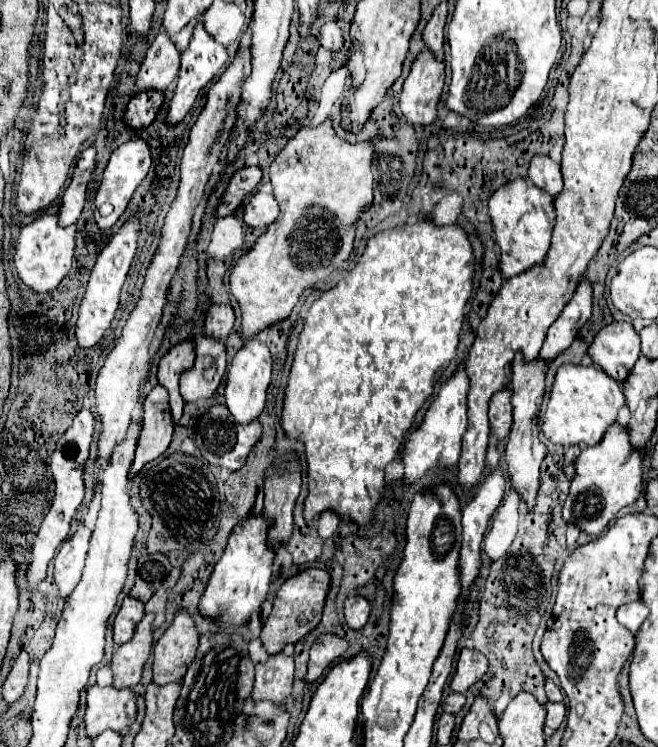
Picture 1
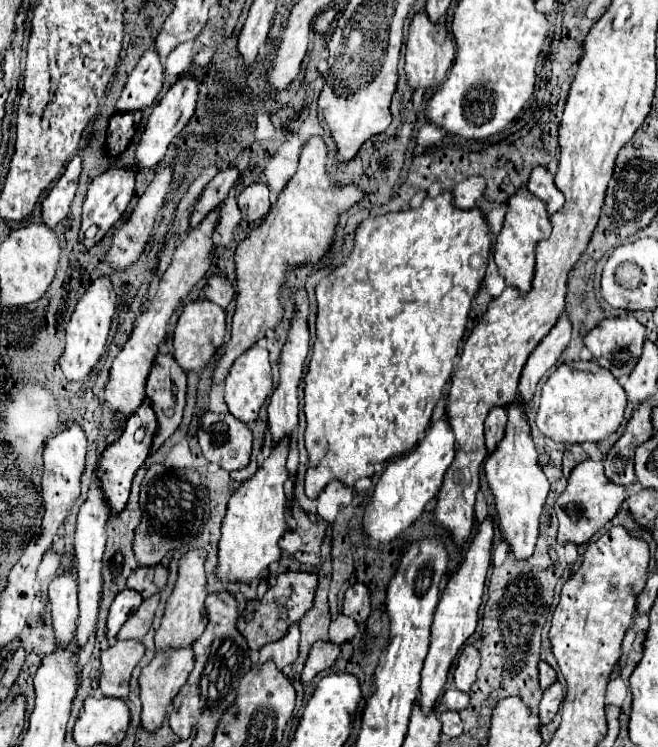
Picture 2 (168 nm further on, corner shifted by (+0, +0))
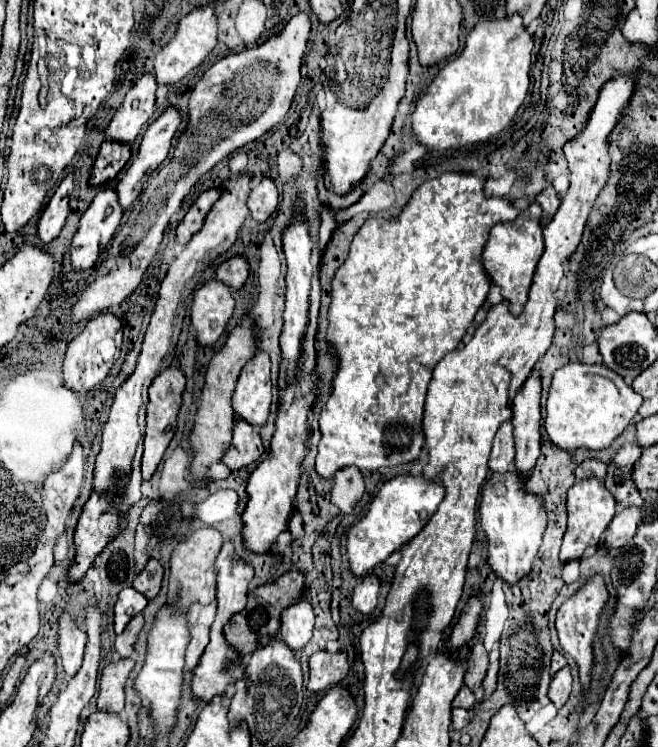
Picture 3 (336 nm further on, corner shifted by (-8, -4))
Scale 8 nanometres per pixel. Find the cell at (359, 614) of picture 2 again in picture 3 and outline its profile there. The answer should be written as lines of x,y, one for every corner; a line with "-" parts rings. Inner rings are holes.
367,575
359,581
359,585
353,591
353,607
367,615
375,609
377,597
379,597
379,577

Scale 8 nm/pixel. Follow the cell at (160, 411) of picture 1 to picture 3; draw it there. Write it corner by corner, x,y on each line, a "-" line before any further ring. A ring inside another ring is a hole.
95,491
85,503
75,529
75,561
69,567
67,581
77,583
105,545
117,537
117,507
109,503
111,497
101,497

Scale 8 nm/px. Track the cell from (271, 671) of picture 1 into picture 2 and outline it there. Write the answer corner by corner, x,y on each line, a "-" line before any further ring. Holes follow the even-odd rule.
293,625
281,641
269,643
259,651
257,665
263,665
265,661
273,661
283,671
285,667
291,667
295,663
297,655
299,655
299,627

